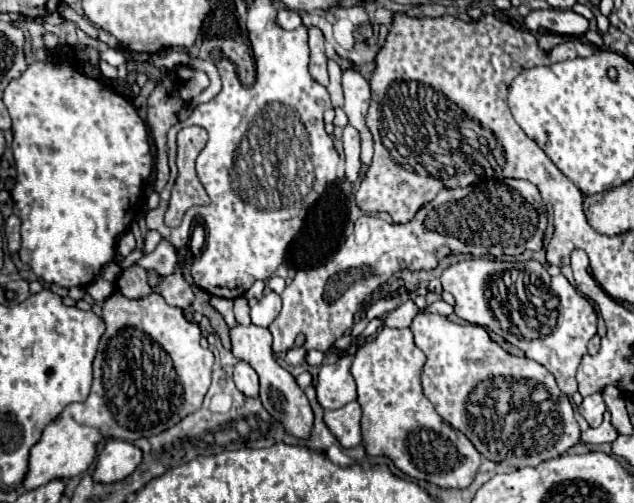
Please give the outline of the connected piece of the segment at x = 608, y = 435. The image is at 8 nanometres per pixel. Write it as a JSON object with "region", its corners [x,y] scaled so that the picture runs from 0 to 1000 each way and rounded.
{"region":[[[956,817],[946,849],[927,853],[918,861],[918,881],[965,881],[972,869],[975,869],[975,857],[962,841],[962,819]]]}

